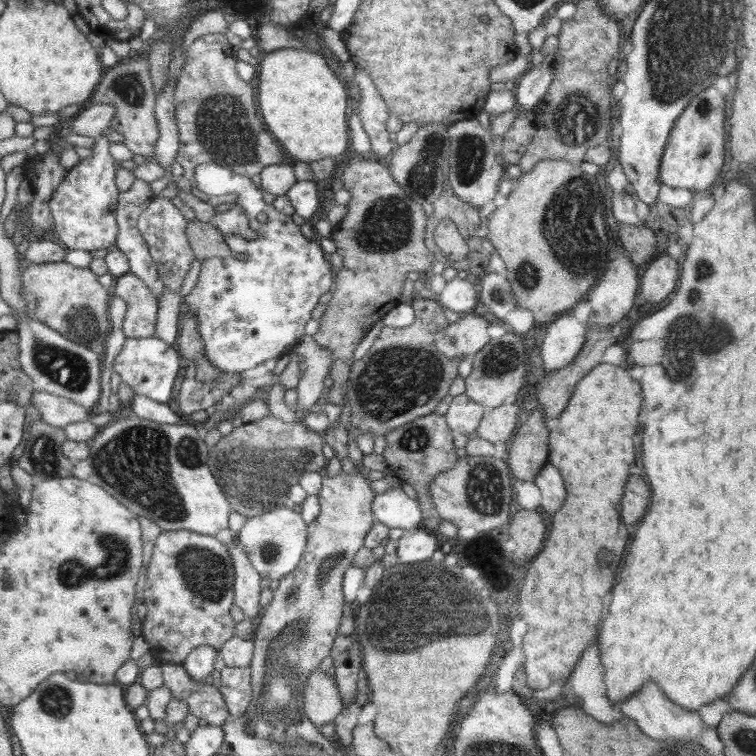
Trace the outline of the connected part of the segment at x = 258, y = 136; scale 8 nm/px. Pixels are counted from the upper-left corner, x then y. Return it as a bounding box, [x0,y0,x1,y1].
[174,33,284,183]

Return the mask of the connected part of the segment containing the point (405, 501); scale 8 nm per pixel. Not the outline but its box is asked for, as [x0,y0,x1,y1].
[371,485,422,533]

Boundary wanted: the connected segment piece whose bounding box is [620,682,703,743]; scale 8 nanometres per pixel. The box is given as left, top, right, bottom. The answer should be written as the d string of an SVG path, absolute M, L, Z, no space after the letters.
M648 682L642 690L638 690L634 696L628 697L625 701L620 703L622 712L632 718L638 728L648 734L650 738L654 740L668 740L668 738L674 738L674 740L682 741L697 741L699 740L700 733L703 729L703 720L700 718L698 711L691 711L681 706L672 704L664 694L662 690L658 688L658 684L654 682Z

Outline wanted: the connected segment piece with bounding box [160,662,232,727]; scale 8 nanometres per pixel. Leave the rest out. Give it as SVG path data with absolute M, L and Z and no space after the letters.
M161 662L160 667L164 687L170 690L172 697L186 702L189 714L204 718L210 726L220 727L232 718L225 698L213 685L193 680L181 664Z

